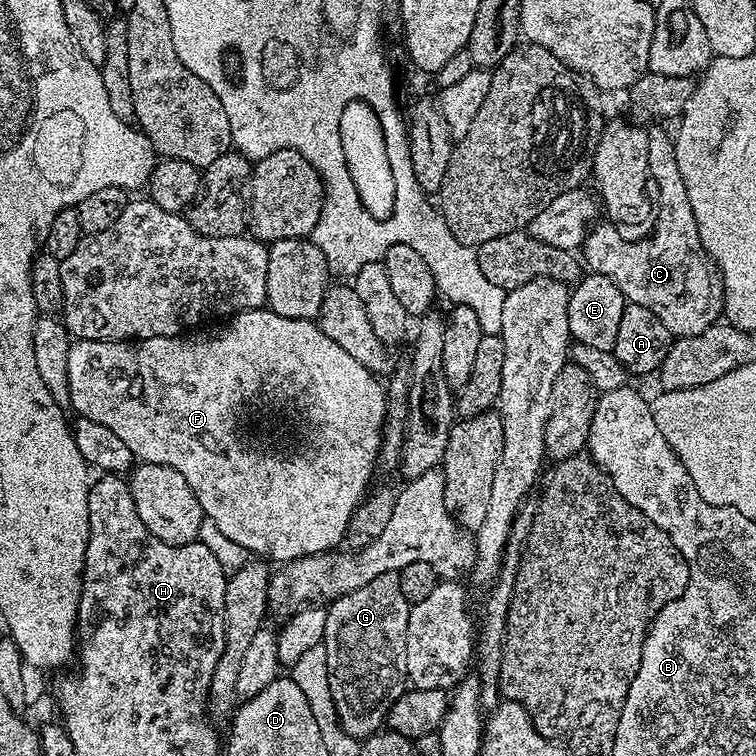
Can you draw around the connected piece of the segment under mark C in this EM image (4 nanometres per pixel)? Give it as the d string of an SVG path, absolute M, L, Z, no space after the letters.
M656 126L648 132L648 141L650 170L658 186L656 225L652 227L652 235L647 236L645 240L627 240L622 238L622 234L618 234L615 224L597 222L588 229L588 236L584 239L582 260L587 267L589 264L592 272L608 276L610 282L614 282L614 286L622 290L627 303L646 306L646 310L650 310L660 319L662 326L666 326L672 337L697 336L724 316L724 283L708 251L702 246L698 222L694 218L694 206L690 206L690 194L686 194L686 182L682 182L682 173L678 170L673 137L669 133L667 136L660 126Z

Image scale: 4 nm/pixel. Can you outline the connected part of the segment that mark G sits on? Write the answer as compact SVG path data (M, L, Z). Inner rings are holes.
M395 572L378 574L374 582L366 582L366 586L358 586L358 590L340 596L327 605L322 647L326 654L328 685L330 698L334 700L336 707L336 720L346 734L357 738L375 736L387 721L388 708L385 706L391 706L406 690L404 667L409 607L409 600L402 598L402 586L398 586L398 575Z

